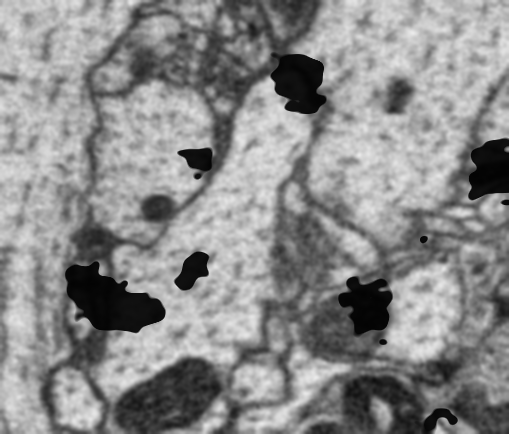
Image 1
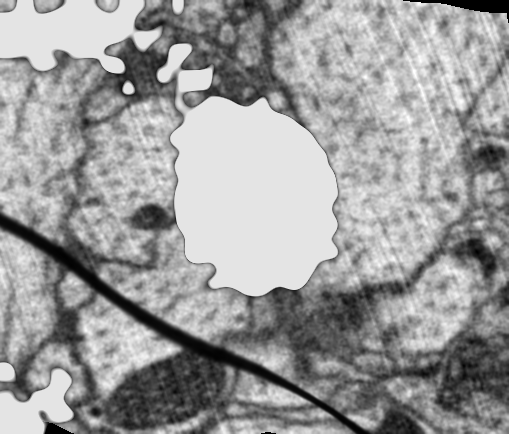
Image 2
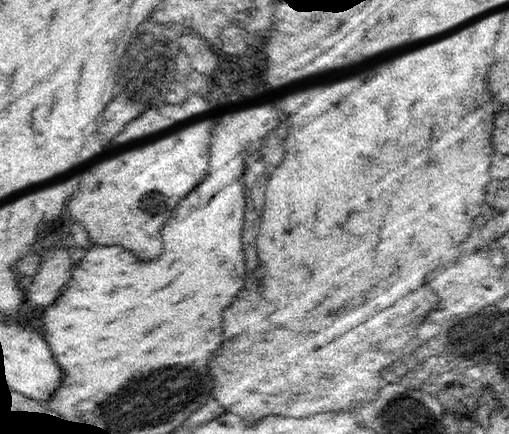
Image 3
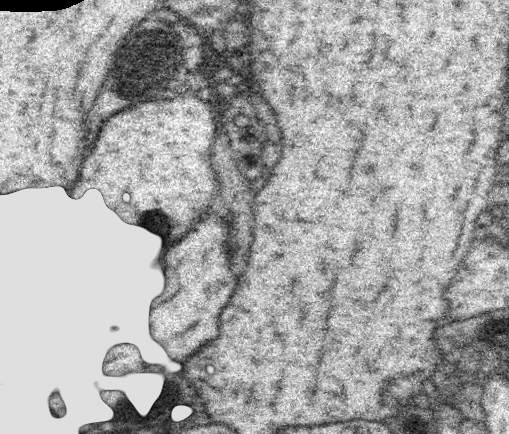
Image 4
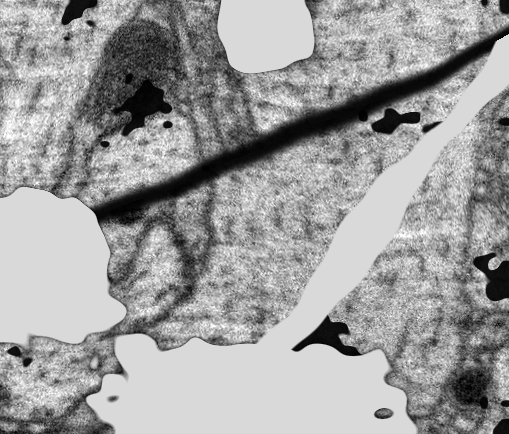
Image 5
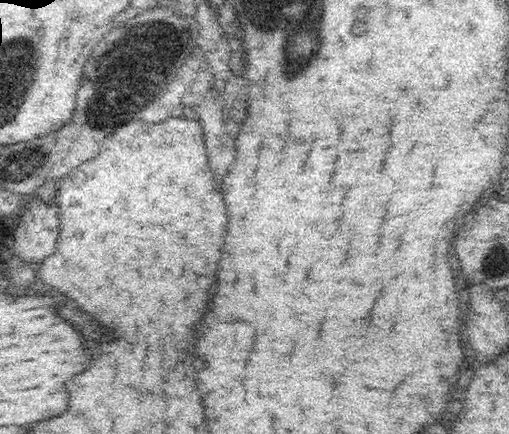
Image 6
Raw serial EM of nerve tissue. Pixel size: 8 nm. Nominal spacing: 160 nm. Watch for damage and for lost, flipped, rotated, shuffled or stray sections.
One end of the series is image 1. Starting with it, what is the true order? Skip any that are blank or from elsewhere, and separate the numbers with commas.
1, 2, 3, 4, 5, 6

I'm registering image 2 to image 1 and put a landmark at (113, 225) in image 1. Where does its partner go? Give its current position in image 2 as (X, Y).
(102, 237)

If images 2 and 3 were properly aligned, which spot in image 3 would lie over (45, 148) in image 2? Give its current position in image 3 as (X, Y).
(70, 150)

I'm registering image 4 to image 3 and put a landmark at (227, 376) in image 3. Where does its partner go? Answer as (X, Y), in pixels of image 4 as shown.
(232, 384)

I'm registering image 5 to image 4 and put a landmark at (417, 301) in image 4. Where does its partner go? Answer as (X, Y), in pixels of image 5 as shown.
(427, 305)

